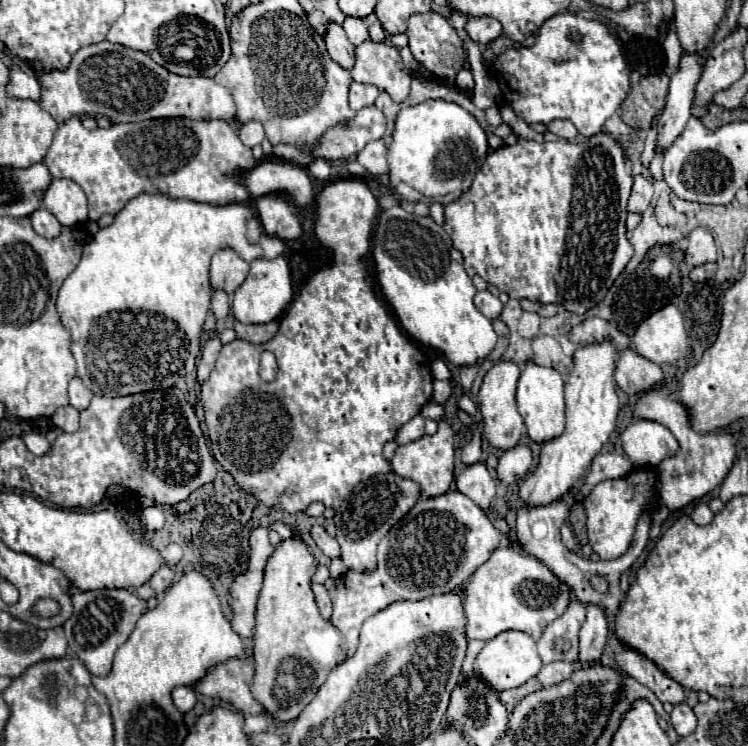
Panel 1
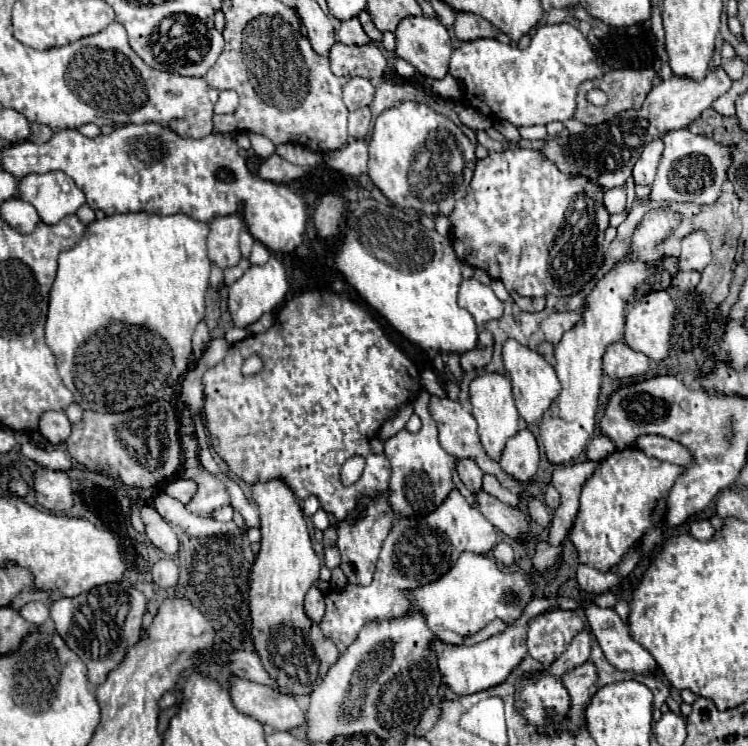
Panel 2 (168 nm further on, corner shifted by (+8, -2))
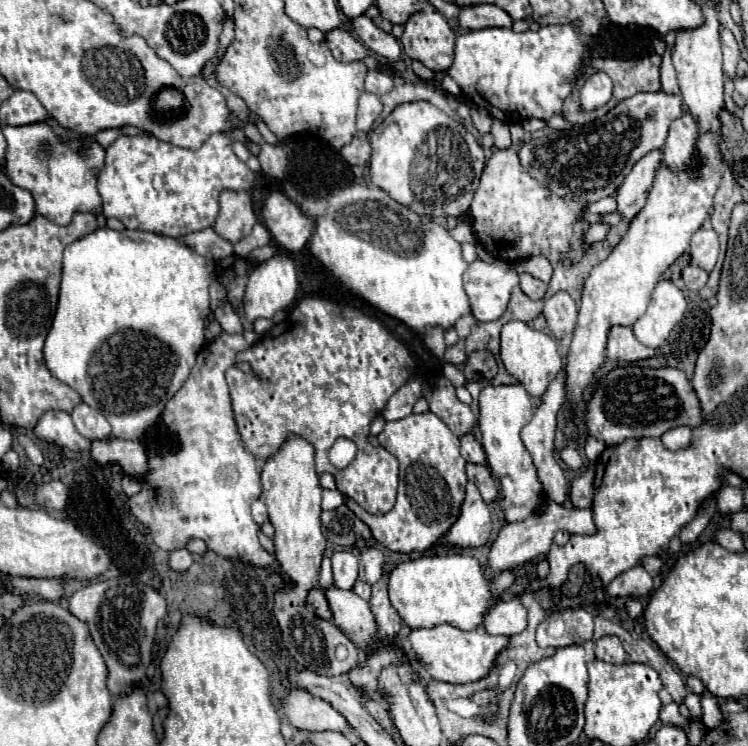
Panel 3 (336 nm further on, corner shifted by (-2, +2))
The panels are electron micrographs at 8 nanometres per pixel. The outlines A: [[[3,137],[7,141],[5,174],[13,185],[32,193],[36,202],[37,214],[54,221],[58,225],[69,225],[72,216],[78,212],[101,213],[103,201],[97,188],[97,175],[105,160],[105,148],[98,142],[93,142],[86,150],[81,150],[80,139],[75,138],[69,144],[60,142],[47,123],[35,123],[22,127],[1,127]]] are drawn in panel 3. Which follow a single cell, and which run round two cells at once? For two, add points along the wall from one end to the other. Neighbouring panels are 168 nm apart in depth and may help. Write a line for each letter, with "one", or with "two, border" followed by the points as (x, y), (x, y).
A: one

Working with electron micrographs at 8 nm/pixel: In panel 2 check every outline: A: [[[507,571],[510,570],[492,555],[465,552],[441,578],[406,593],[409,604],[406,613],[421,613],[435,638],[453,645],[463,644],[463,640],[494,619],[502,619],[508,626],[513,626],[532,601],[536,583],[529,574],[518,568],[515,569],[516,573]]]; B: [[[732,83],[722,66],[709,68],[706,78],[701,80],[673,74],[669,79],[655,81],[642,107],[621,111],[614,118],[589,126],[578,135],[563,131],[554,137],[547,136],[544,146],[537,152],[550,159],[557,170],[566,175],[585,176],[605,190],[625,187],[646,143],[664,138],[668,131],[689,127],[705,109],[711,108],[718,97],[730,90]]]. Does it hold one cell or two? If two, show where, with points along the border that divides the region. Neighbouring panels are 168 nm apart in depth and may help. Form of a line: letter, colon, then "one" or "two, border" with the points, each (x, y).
A: one
B: one

